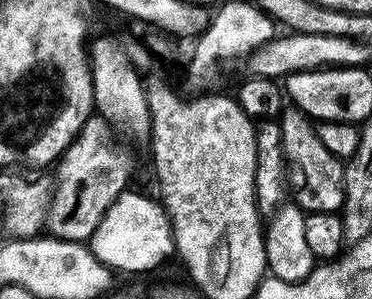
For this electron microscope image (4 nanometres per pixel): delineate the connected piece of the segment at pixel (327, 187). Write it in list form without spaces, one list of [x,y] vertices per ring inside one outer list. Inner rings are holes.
[[[288,109],[279,116],[284,142],[286,187],[291,202],[297,203],[305,213],[314,211],[339,212],[344,203],[344,163],[318,141],[313,120],[299,109]]]

